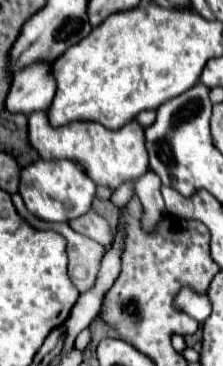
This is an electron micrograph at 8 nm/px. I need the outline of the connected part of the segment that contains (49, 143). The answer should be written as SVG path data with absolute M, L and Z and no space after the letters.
M33 111L29 115L29 139L43 159L73 159L87 169L87 175L97 185L107 185L117 189L123 181L139 179L149 169L145 131L135 119L117 131L105 129L103 125L97 125L93 121L91 123L81 121L57 129L49 125L47 111Z

